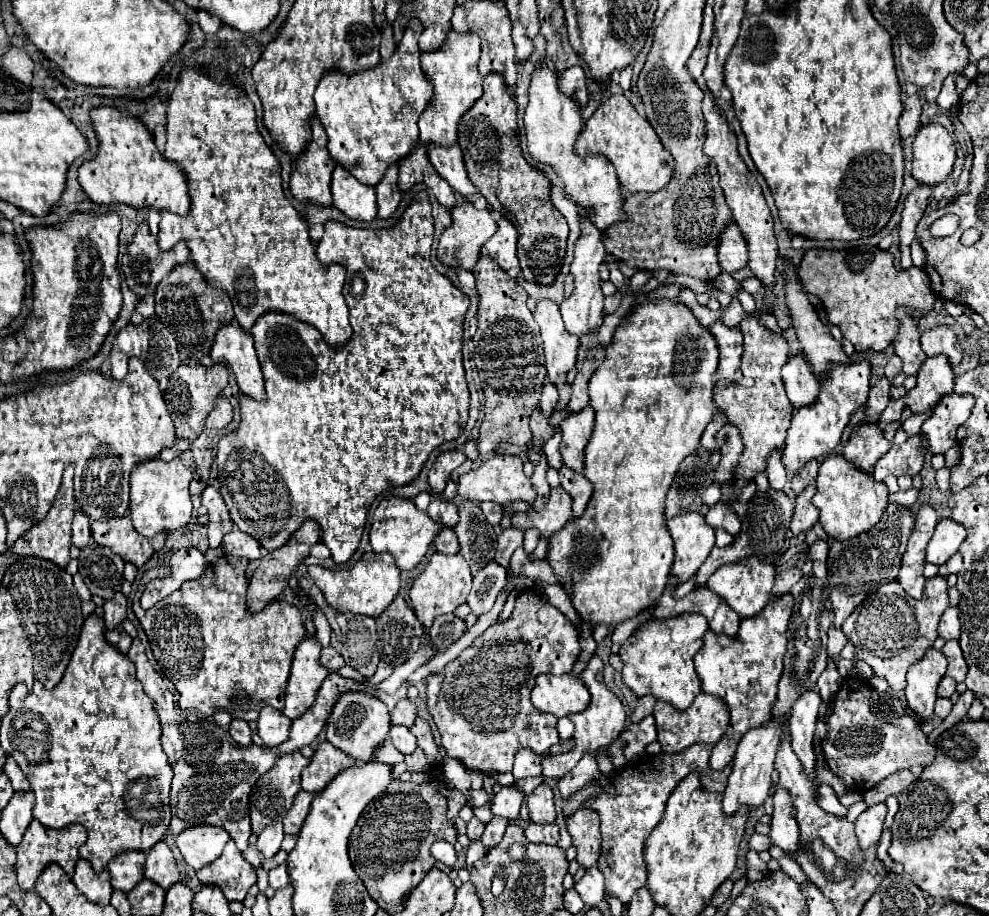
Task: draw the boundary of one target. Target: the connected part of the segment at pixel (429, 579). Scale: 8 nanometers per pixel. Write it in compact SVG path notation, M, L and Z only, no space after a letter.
M431 554L427 568L423 570L423 574L419 578L415 578L411 590L409 590L409 598L411 598L411 608L415 610L417 618L421 620L421 624L425 628L429 628L429 624L433 622L435 616L445 614L445 612L455 612L457 606L467 602L467 596L471 592L471 572L467 562L463 560L461 554L453 554L453 556L445 556L445 554Z

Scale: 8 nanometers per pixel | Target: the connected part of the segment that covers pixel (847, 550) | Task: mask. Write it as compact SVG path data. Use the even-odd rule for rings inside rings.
M889 502L883 510L881 520L875 524L873 530L863 532L851 540L831 540L829 556L827 556L827 570L829 570L829 588L831 588L831 604L835 614L835 626L839 628L841 622L853 612L861 600L873 590L877 590L881 584L891 582L897 578L901 568L901 558L905 554L907 538L913 530L915 514L909 506Z

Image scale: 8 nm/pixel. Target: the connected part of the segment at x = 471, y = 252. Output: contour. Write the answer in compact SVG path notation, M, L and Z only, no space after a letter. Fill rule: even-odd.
M463 200L459 204L453 206L451 210L451 226L445 228L445 232L441 234L439 238L439 246L437 246L437 258L447 264L447 266L463 266L467 270L473 270L477 258L479 258L479 252L481 252L481 246L493 236L493 232L497 230L497 222L493 220L491 216L491 210L489 208L483 208L483 210L477 210L469 200Z

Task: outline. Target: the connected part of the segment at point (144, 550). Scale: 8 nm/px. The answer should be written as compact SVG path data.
M129 516L93 520L91 534L97 540L97 544L113 548L113 552L117 552L125 562L133 562L137 568L141 568L153 556L153 552L161 550L167 538L167 532L159 532L153 538L141 536L133 528Z

